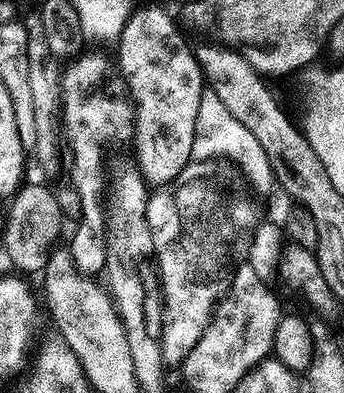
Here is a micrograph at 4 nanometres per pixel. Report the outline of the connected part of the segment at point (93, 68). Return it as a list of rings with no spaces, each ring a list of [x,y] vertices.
[[[84,51],[63,69],[63,101],[65,137],[69,139],[71,151],[73,153],[73,163],[71,165],[71,177],[73,186],[80,193],[81,197],[81,217],[74,226],[75,234],[71,237],[69,248],[71,258],[77,267],[77,271],[86,275],[99,275],[107,267],[107,227],[105,224],[105,157],[103,161],[103,144],[111,140],[120,133],[121,136],[130,138],[135,127],[135,110],[132,102],[126,96],[114,97],[107,93],[107,76],[113,73],[113,65],[106,61],[99,53]]]

